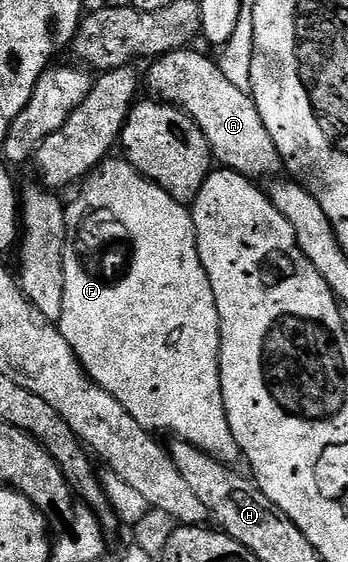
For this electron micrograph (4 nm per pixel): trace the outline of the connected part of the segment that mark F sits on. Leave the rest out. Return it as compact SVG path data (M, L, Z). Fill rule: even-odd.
M106 158L97 165L95 169L95 177L97 176L97 184L91 190L81 196L82 203L89 206L95 206L95 224L101 224L101 228L97 230L95 238L66 238L65 239L65 289L63 290L63 310L61 311L61 319L59 327L63 338L67 338L67 342L71 346L71 350L75 350L75 354L79 358L79 362L85 368L85 373L93 379L98 386L107 394L111 394L121 403L123 410L127 410L127 414L131 414L131 418L135 418L135 422L139 422L139 426L148 428L154 433L161 434L164 428L170 428L172 435L177 438L183 438L187 442L191 442L197 448L201 448L209 456L214 456L222 464L230 466L236 465L236 460L242 459L239 450L239 442L235 442L235 434L231 434L231 426L227 422L227 410L223 406L223 390L221 389L221 323L219 322L219 310L215 306L215 294L211 290L211 282L207 278L207 270L203 270L203 262L197 253L197 239L195 238L195 226L193 225L193 213L182 201L171 198L171 194L167 194L167 190L163 190L155 182L151 182L143 174L139 174L139 170L135 170L130 166L129 161L124 158Z

